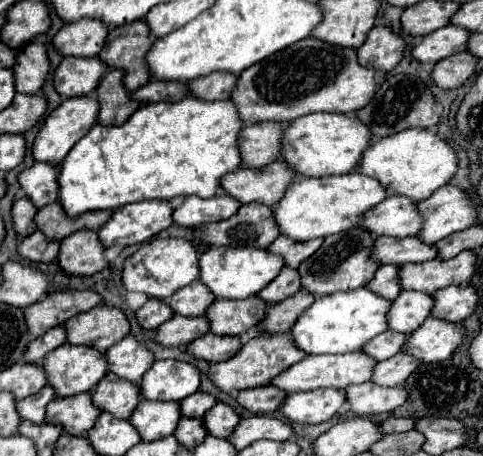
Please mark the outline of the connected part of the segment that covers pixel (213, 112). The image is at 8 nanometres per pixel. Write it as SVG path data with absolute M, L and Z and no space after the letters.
M186 96L180 102L150 102L140 106L124 124L104 126L96 124L84 138L80 138L70 154L62 162L60 170L60 204L68 216L78 216L90 210L120 208L124 204L140 200L170 200L176 196L200 196L212 198L220 192L220 180L228 172L240 168L242 156L238 148L238 134L244 128L244 122L238 116L238 110L232 100L208 102L198 100L196 96Z

